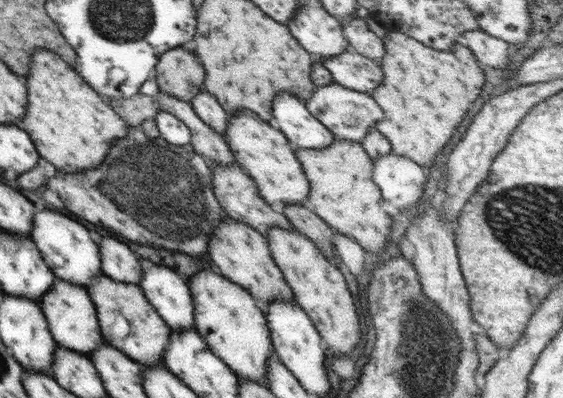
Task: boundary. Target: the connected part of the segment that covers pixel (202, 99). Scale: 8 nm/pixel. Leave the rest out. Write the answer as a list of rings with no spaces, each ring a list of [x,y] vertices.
[[[205,88],[193,96],[191,102],[197,116],[224,136],[225,142],[229,144],[226,137],[226,128],[230,114],[219,104],[219,101]]]

